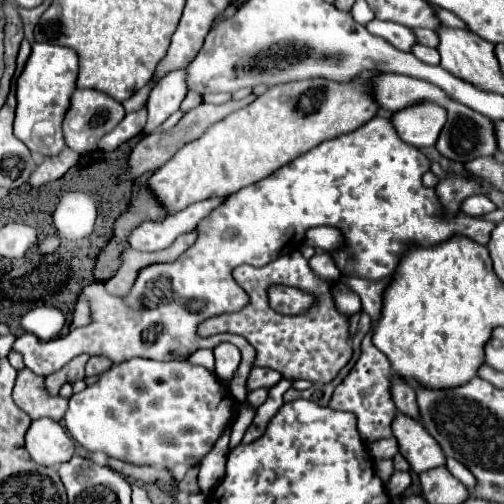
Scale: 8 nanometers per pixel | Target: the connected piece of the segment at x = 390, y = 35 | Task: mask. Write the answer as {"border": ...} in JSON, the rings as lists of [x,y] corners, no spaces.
{"border":[[[374,19],[366,25],[366,29],[382,39],[386,39],[390,45],[394,45],[396,49],[402,49],[402,51],[410,51],[410,47],[416,43],[414,39],[414,33],[400,25],[400,23],[394,23],[394,21],[382,21],[382,19]]]}

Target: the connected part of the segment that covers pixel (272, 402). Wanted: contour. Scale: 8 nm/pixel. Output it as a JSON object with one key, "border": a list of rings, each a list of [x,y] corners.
{"border":[[[282,379],[278,385],[274,385],[274,387],[270,389],[268,399],[257,408],[254,421],[252,425],[248,427],[242,443],[252,443],[252,441],[256,441],[256,439],[264,433],[268,421],[270,421],[270,419],[276,415],[276,411],[282,407],[282,403],[284,403],[284,401],[282,401],[282,395],[292,387],[292,383],[294,383],[294,381]]]}

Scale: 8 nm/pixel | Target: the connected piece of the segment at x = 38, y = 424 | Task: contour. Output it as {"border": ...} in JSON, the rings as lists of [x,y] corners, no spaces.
{"border":[[[42,417],[38,421],[32,421],[30,429],[26,431],[26,449],[28,449],[30,457],[36,463],[48,465],[48,467],[58,467],[60,463],[68,461],[74,455],[74,443],[66,435],[66,429],[58,421],[50,421],[48,417]]]}

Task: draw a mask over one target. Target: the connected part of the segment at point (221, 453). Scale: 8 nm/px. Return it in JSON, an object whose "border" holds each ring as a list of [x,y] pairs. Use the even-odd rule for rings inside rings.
{"border":[[[234,421],[226,427],[226,431],[222,433],[222,437],[214,445],[214,449],[200,463],[198,483],[200,483],[200,489],[204,495],[208,495],[224,477],[224,465],[226,465],[226,457],[230,453],[230,434],[233,423]]]}

